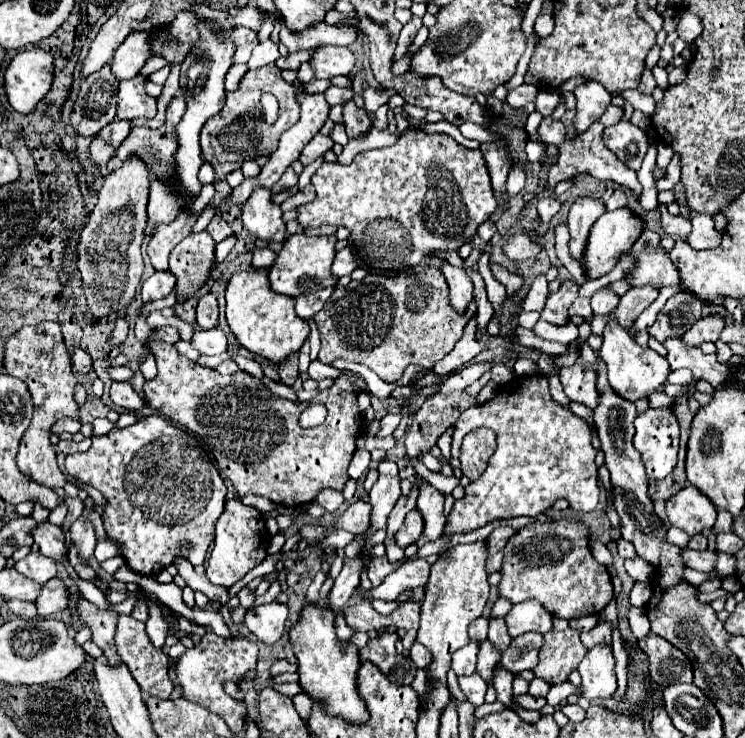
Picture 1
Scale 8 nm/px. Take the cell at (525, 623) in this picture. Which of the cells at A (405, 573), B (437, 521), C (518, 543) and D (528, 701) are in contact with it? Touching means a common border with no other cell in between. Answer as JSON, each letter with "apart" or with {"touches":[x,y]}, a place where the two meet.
{"A":"apart","B":"apart","C":{"touches":[539,604]},"D":"apart"}

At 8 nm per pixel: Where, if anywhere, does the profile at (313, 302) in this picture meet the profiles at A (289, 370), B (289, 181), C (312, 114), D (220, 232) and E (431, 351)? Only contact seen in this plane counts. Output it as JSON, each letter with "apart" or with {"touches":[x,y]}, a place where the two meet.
{"A":"apart","B":"apart","C":"apart","D":"apart","E":{"touches":[325,303]}}

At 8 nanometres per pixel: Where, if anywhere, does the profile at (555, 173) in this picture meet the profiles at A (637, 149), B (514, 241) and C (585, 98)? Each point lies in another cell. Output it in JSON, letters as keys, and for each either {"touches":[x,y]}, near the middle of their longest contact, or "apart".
{"A":{"touches":[615,155]},"B":"apart","C":{"touches":[587,127]}}

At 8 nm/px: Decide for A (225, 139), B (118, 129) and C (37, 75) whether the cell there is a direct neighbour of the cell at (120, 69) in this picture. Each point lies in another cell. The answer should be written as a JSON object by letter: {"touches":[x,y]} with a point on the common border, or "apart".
{"A":"apart","B":"apart","C":"apart"}

